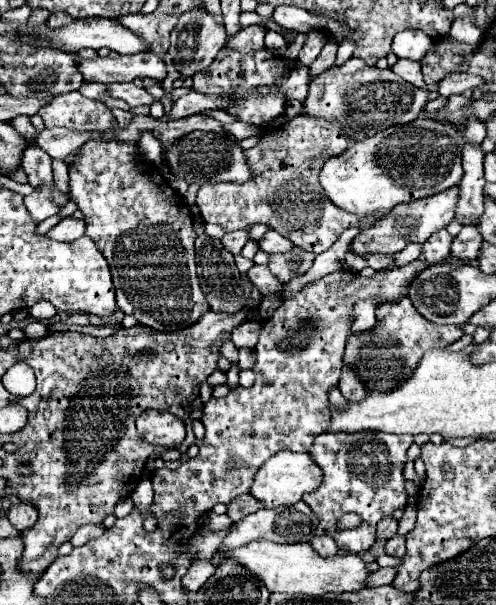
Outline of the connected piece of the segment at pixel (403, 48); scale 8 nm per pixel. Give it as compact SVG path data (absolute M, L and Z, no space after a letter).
M402 30L394 36L392 42L392 52L398 58L406 58L406 60L422 60L424 54L428 52L428 48L432 48L434 40L430 36L426 36L424 32L418 30Z

